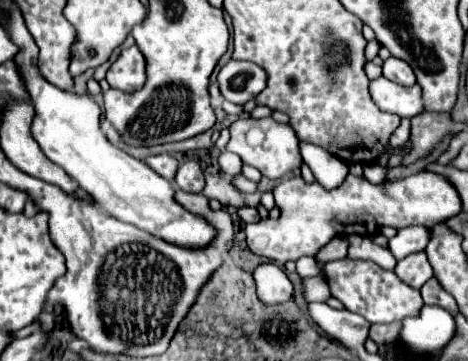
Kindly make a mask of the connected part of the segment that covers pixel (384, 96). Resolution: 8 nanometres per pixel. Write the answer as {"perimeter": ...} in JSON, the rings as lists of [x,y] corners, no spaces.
{"perimeter":[[[378,77],[370,83],[372,99],[374,103],[388,113],[396,113],[400,117],[412,119],[414,115],[420,115],[422,109],[422,89],[418,85],[402,87],[398,83],[392,83],[384,77]]]}

